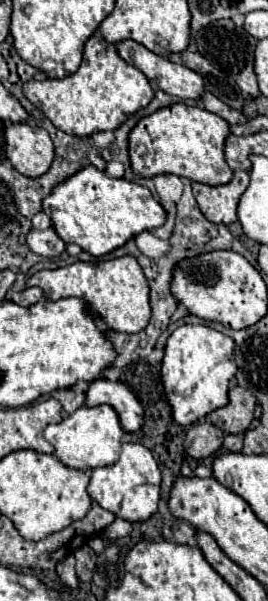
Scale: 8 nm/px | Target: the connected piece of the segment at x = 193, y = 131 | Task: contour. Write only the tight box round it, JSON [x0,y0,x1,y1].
[130,104,232,186]

